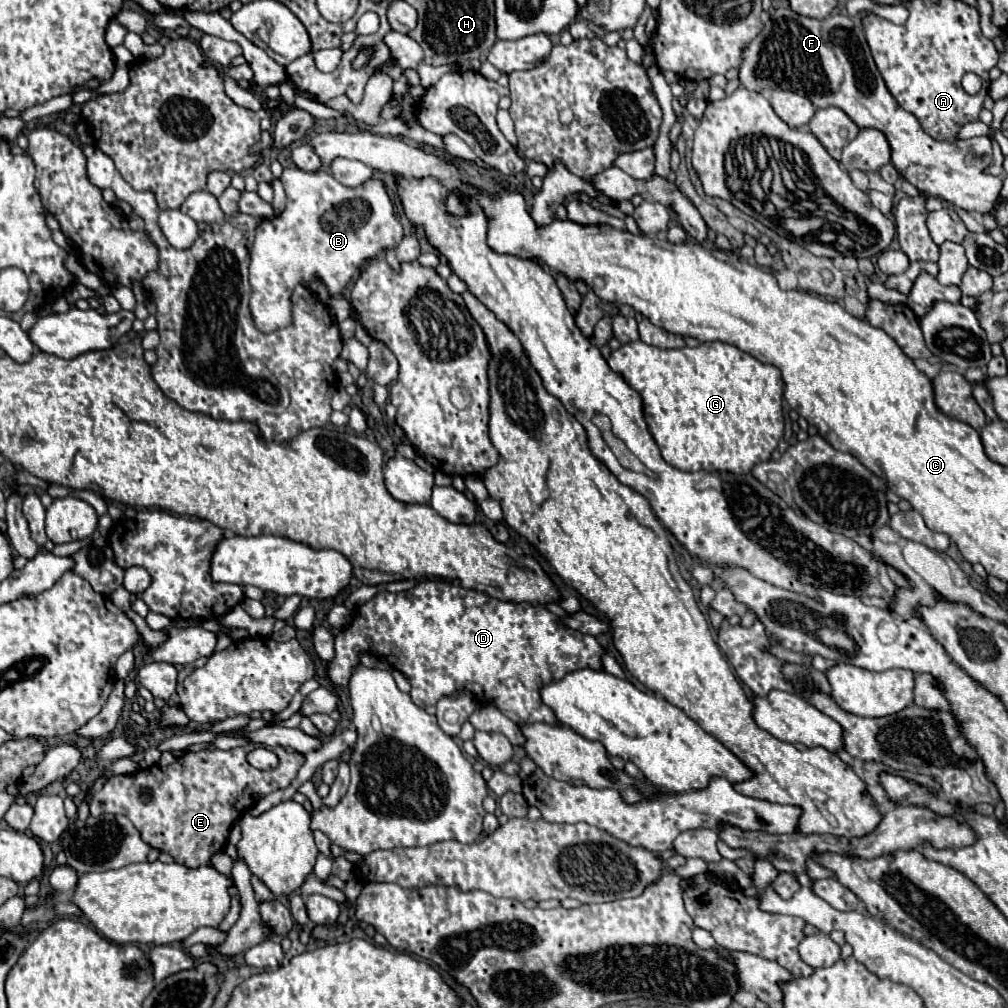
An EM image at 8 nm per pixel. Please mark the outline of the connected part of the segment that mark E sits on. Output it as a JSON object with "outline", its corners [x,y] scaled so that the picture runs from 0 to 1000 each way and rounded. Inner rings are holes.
{"outline":[[[243,739],[227,745],[184,745],[166,761],[152,759],[130,769],[110,771],[90,793],[90,811],[104,807],[124,809],[148,840],[168,846],[174,856],[189,862],[209,858],[209,850],[223,842],[229,820],[245,807],[245,803],[269,785],[287,781],[303,755],[299,747],[287,747],[281,741],[269,741],[269,745],[275,747],[277,759],[267,767],[245,757],[247,739]],[[140,783],[150,785],[146,795],[140,793]]]}

